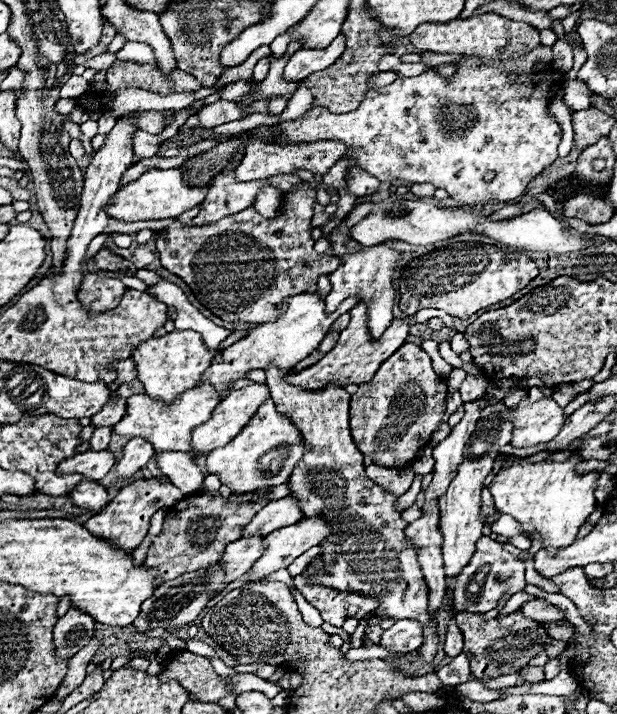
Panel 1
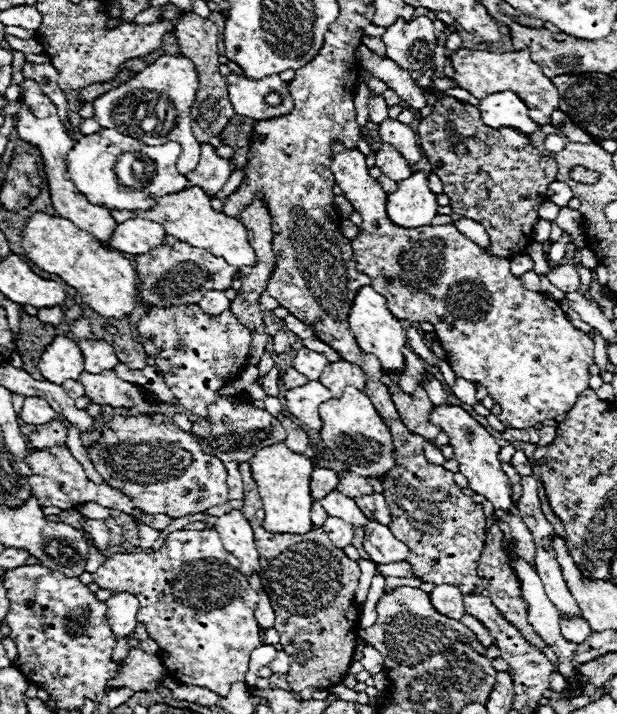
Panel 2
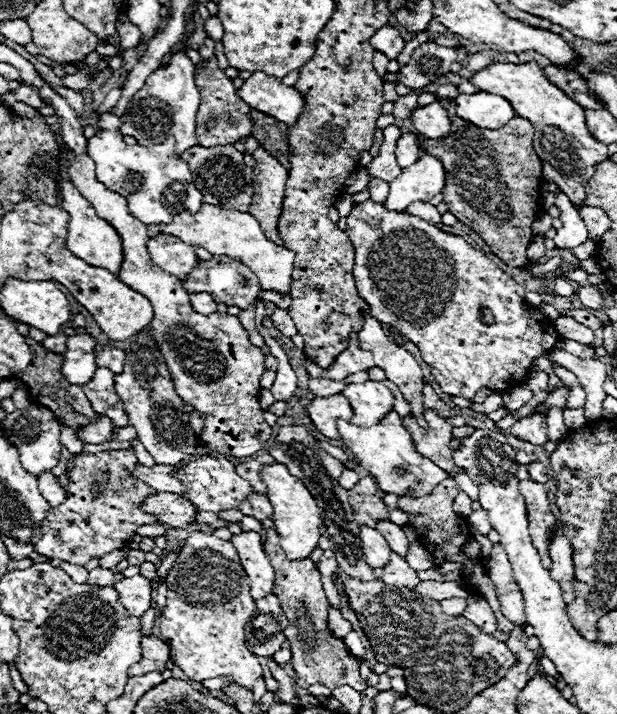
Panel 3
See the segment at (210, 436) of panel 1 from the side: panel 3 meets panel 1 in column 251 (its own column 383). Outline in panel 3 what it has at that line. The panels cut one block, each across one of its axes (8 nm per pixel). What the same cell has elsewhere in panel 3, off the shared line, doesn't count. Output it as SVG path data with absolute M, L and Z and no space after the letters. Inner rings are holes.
M368 380L364 384L348 384L342 394L348 396L352 404L352 422L356 426L374 426L394 408L394 394L382 382Z

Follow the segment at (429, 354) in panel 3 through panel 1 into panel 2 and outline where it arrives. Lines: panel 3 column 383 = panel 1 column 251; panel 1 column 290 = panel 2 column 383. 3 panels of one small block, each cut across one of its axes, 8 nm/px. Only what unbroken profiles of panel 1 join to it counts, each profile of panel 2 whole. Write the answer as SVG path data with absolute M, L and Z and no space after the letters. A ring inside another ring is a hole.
M334 142L332 144L332 172L334 172L334 180L336 184L342 188L344 196L352 202L352 206L356 208L358 214L362 214L362 224L360 224L360 232L358 236L352 240L352 250L354 250L354 256L358 260L358 270L364 272L366 276L370 276L370 286L376 288L376 292L380 292L386 300L388 300L388 308L390 312L398 318L398 320L408 320L408 322L432 322L434 324L434 334L438 338L438 342L442 344L442 348L448 352L446 354L446 360L450 364L450 368L454 370L454 374L458 378L464 378L468 382L476 382L476 384L482 384L490 398L502 406L502 412L500 412L500 420L504 426L510 426L510 428L530 428L530 426L536 426L544 420L550 420L550 418L556 418L564 412L568 412L574 404L576 404L576 398L582 390L588 388L588 380L590 380L590 372L588 372L588 366L594 364L594 342L580 330L576 330L572 326L572 322L568 320L566 312L560 308L560 302L552 300L550 296L542 294L542 292L532 292L532 290L526 290L524 284L520 282L520 278L516 278L512 272L510 272L510 260L508 258L496 258L496 256L488 256L484 252L484 248L480 248L478 244L474 244L472 240L468 240L464 234L458 232L456 226L452 224L444 224L444 226L424 226L424 228L400 228L396 224L392 224L386 216L386 194L382 190L382 186L368 174L368 166L366 166L366 156L358 150L358 148L346 148L342 142Z

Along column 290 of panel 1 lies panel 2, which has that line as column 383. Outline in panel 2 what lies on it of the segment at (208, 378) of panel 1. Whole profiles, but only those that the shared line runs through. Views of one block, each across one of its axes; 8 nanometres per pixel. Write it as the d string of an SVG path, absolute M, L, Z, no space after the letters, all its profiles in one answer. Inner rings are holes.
M364 286L356 292L356 300L352 302L348 324L352 328L352 334L356 336L356 342L360 344L362 352L374 354L386 372L404 368L402 346L406 346L406 332L404 332L400 320L394 318L392 312L388 310L386 298L380 296L372 286Z

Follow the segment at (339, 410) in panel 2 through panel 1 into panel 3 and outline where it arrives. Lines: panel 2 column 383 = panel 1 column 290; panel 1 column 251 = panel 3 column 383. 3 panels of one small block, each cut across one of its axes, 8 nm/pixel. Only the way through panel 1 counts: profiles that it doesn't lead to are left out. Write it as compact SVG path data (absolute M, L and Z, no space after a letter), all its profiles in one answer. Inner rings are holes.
M394 410L380 424L372 428L360 428L350 422L338 420L338 432L344 444L352 450L356 460L362 464L362 468L366 468L378 480L378 488L386 494L396 494L398 498L408 494L426 496L432 492L436 484L440 484L440 480L448 478L448 474L442 468L438 468L434 462L426 460L414 450L410 434L402 426L402 418Z

